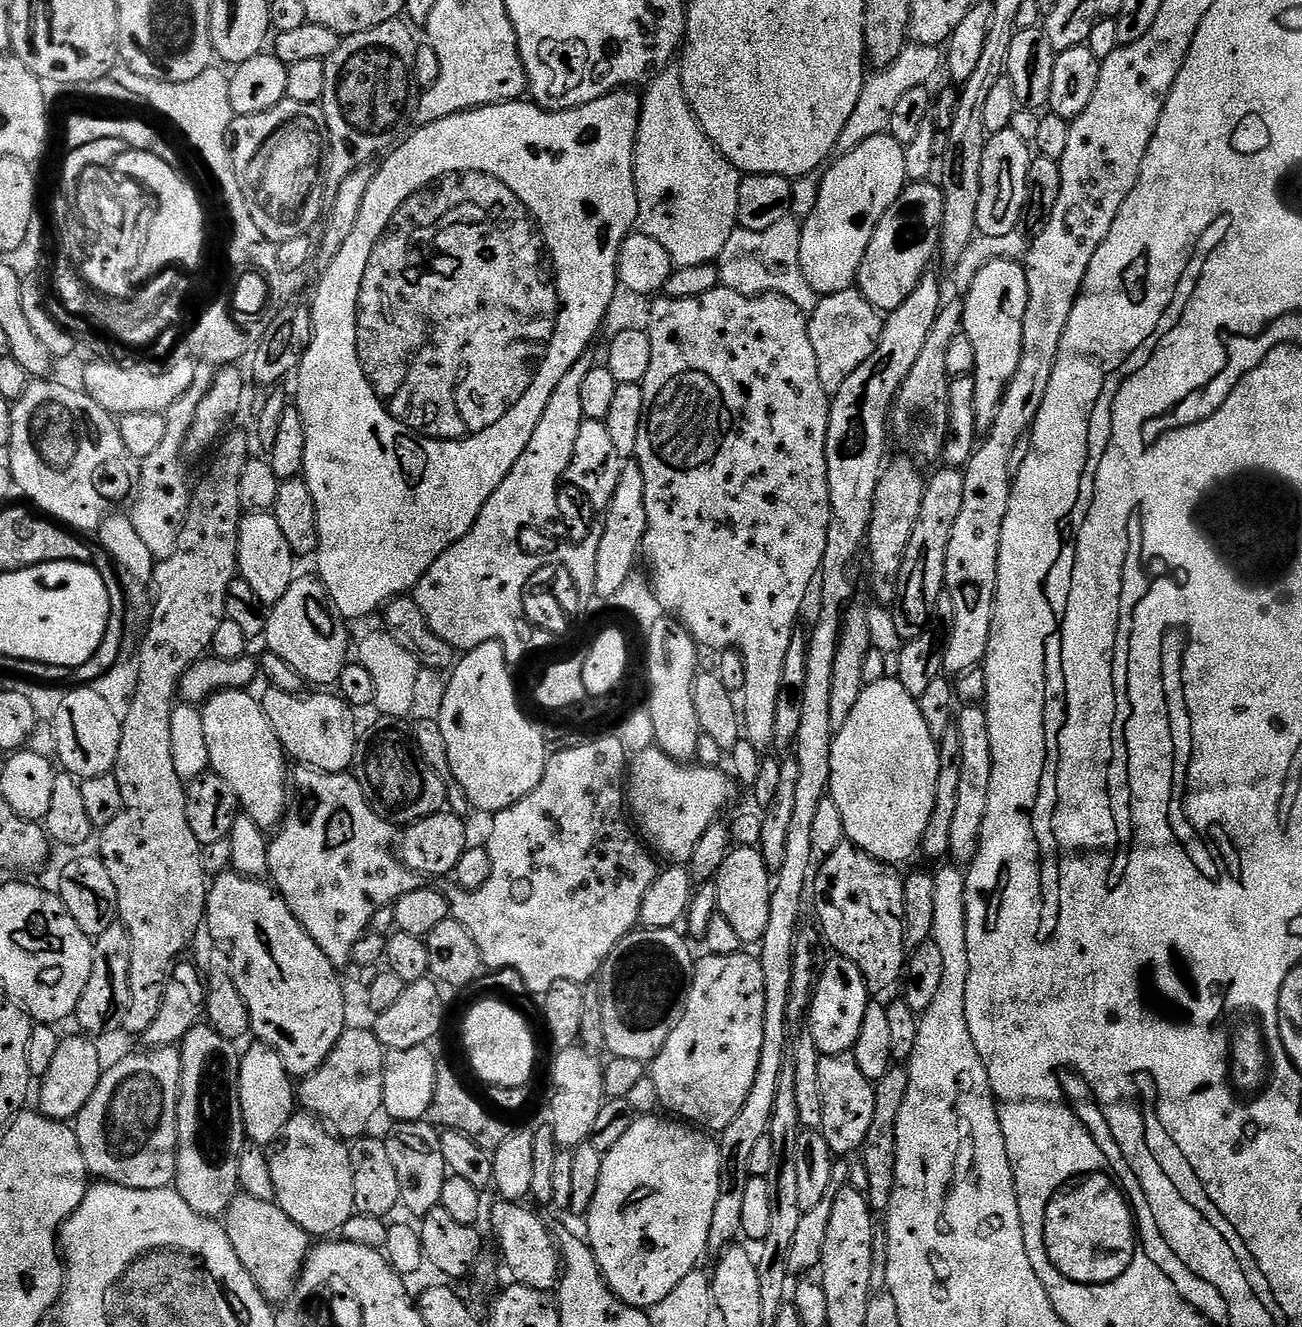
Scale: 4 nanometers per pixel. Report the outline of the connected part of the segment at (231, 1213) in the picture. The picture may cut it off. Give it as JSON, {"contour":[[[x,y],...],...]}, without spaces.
{"contour":[[[237,1194],[230,1202],[222,1223],[230,1238],[230,1246],[234,1246],[234,1254],[238,1254],[238,1262],[246,1266],[258,1290],[269,1304],[283,1305],[284,1301],[291,1298],[296,1279],[304,1269],[310,1251],[308,1232],[302,1230],[302,1226],[298,1226],[298,1222],[294,1222],[294,1218],[290,1218],[290,1214],[286,1214],[279,1204],[243,1194]]]}

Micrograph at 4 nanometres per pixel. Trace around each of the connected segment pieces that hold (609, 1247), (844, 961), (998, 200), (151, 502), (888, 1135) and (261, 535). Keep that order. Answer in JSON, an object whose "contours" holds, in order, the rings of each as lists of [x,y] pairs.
{"contours":[[[[660,1114],[650,1116],[637,1116],[636,1121],[626,1130],[626,1135],[614,1146],[614,1150],[604,1153],[602,1162],[602,1174],[598,1178],[598,1194],[594,1194],[594,1202],[590,1206],[586,1223],[588,1232],[586,1239],[592,1245],[592,1253],[598,1262],[600,1272],[604,1275],[604,1280],[614,1290],[622,1302],[626,1302],[635,1308],[651,1310],[655,1304],[662,1302],[686,1274],[696,1272],[699,1269],[700,1259],[704,1252],[709,1251],[708,1239],[710,1238],[710,1222],[714,1219],[714,1202],[718,1202],[718,1190],[720,1189],[720,1146],[719,1143],[707,1131],[695,1126],[689,1126],[676,1118],[665,1118]]],[[[836,956],[825,963],[812,994],[812,1006],[806,1017],[807,1031],[812,1033],[814,1046],[821,1056],[837,1056],[852,1052],[858,1042],[858,1030],[862,1030],[862,1018],[870,1003],[870,993],[862,978],[862,970],[854,966],[845,956]]],[[[1012,127],[989,135],[986,154],[982,154],[982,194],[978,197],[976,223],[979,235],[1004,235],[1016,231],[1022,202],[1026,202],[1026,170],[1030,170],[1032,158],[1029,141],[1018,138]]],[[[197,361],[194,378],[186,389],[186,394],[182,394],[182,398],[178,398],[178,402],[174,402],[174,406],[168,407],[165,412],[164,441],[140,463],[140,483],[134,493],[136,505],[130,510],[130,517],[138,536],[146,542],[147,549],[157,561],[168,560],[178,546],[178,534],[181,533],[191,500],[190,480],[188,484],[187,478],[184,477],[185,438],[192,428],[198,406],[212,388],[216,374],[217,369],[214,364]]],[[[893,1066],[890,1071],[874,1084],[874,1119],[870,1121],[870,1130],[866,1133],[866,1142],[858,1153],[859,1163],[864,1164],[867,1180],[870,1181],[866,1193],[869,1204],[877,1213],[887,1213],[890,1198],[894,1190],[894,1170],[898,1162],[898,1114],[902,1102],[906,1102],[908,1089],[908,1070],[904,1066]]],[[[271,511],[241,515],[236,563],[238,576],[250,585],[250,590],[254,590],[254,594],[258,594],[261,604],[275,606],[282,598],[282,594],[290,590],[292,581],[298,575],[296,564],[298,564],[297,557],[292,555],[290,545],[286,543],[286,538]]]]}

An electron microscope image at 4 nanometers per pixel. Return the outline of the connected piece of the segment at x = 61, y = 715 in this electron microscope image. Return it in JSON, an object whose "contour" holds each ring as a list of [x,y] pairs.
{"contour":[[[76,686],[60,700],[56,708],[56,756],[61,760],[63,771],[71,772],[80,780],[107,776],[116,767],[120,745],[121,717],[114,714],[106,700],[90,686]]]}

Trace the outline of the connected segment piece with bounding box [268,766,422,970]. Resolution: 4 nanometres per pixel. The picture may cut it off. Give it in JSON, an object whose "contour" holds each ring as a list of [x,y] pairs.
{"contour":[[[296,766],[290,772],[290,788],[294,793],[294,803],[289,807],[279,828],[275,829],[274,835],[268,841],[268,876],[280,897],[286,902],[286,906],[290,906],[294,918],[298,918],[298,922],[306,930],[306,934],[310,934],[310,938],[314,938],[314,942],[318,942],[318,950],[322,950],[322,954],[326,954],[326,958],[330,958],[330,962],[337,970],[344,970],[344,967],[352,964],[354,942],[358,942],[358,938],[362,938],[362,934],[371,929],[377,907],[395,904],[398,898],[402,898],[402,894],[410,894],[410,890],[421,888],[422,880],[415,872],[408,869],[394,851],[394,841],[398,836],[397,829],[389,820],[382,819],[371,808],[355,775],[348,772],[317,772],[315,768]]]}

